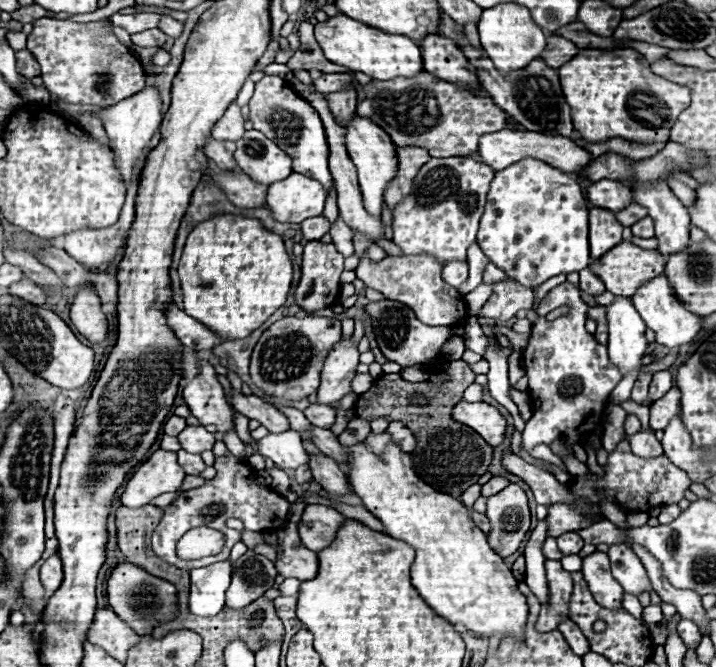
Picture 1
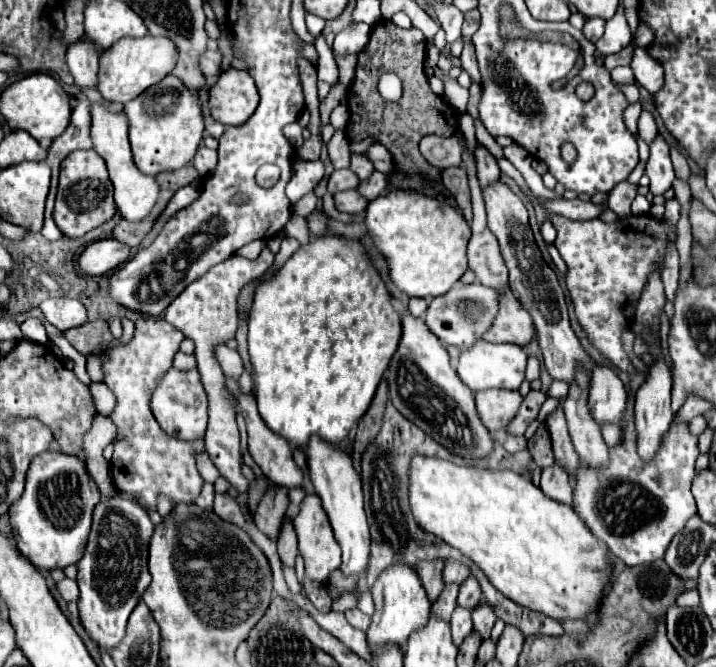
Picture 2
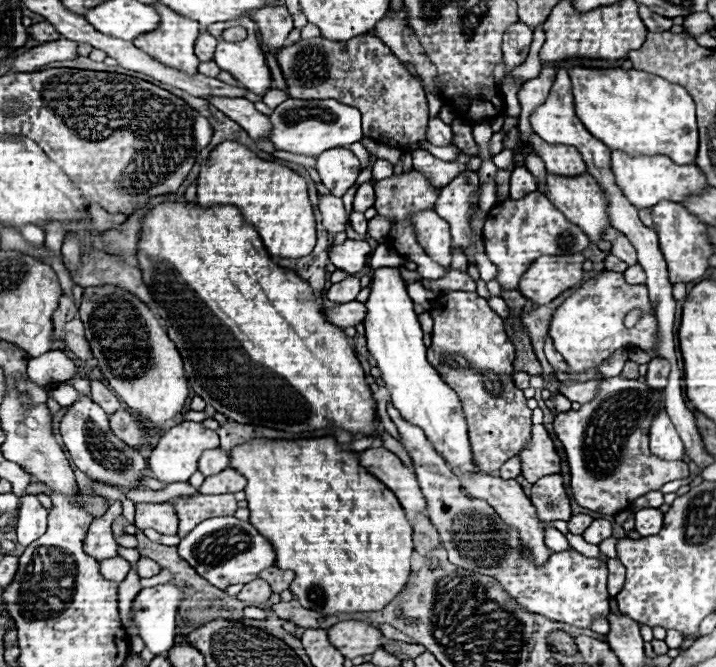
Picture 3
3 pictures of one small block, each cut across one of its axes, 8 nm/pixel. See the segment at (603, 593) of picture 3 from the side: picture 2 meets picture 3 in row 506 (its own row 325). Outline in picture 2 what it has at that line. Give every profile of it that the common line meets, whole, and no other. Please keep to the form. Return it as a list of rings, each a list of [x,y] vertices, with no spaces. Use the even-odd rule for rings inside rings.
[[[458,282],[446,294],[432,298],[424,322],[442,340],[442,344],[470,348],[492,326],[492,320],[496,318],[496,314],[498,314],[498,292],[494,288],[482,286],[480,282],[474,282],[474,284]]]

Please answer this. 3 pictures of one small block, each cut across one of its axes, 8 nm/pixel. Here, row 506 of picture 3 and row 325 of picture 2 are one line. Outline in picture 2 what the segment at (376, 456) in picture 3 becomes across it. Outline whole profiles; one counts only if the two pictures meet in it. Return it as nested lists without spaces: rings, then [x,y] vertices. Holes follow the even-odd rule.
[[[412,314],[402,316],[402,340],[390,360],[388,386],[394,408],[454,456],[472,466],[482,466],[494,452],[492,436],[474,410],[474,394],[450,366],[450,356],[442,342],[428,330],[424,320]]]

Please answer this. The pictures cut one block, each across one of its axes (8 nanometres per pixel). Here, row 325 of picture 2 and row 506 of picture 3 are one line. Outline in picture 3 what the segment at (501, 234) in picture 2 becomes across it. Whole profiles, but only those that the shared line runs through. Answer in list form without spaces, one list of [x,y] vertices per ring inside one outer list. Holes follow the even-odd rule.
[[[550,474],[540,478],[536,484],[532,484],[530,494],[532,504],[536,506],[538,518],[542,522],[554,522],[554,520],[570,520],[570,500],[564,490],[564,482],[560,474]]]

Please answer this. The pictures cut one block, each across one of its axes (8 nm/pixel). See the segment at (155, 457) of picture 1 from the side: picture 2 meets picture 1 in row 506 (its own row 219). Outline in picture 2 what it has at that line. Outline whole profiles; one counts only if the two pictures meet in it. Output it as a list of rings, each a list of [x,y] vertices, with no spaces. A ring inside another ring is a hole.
[[[92,102],[90,104],[90,116],[92,116],[92,124],[90,124],[90,138],[94,144],[94,150],[104,158],[108,174],[110,174],[110,182],[114,186],[114,202],[120,210],[120,214],[132,222],[138,222],[142,218],[146,218],[152,210],[152,206],[156,204],[158,198],[158,182],[154,176],[146,176],[142,174],[132,160],[132,150],[130,150],[130,142],[128,142],[128,122],[126,122],[126,114],[124,110],[120,112],[110,112],[104,104],[100,102]]]

